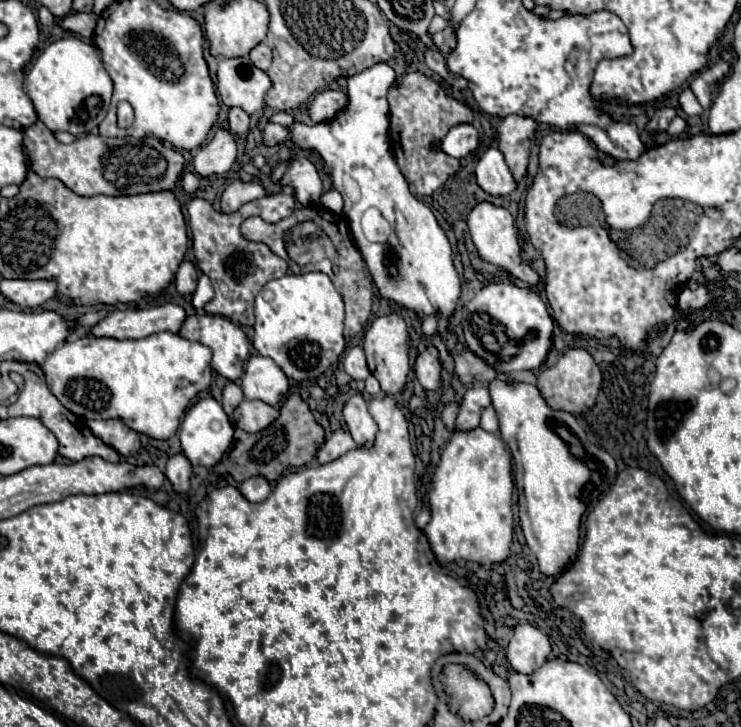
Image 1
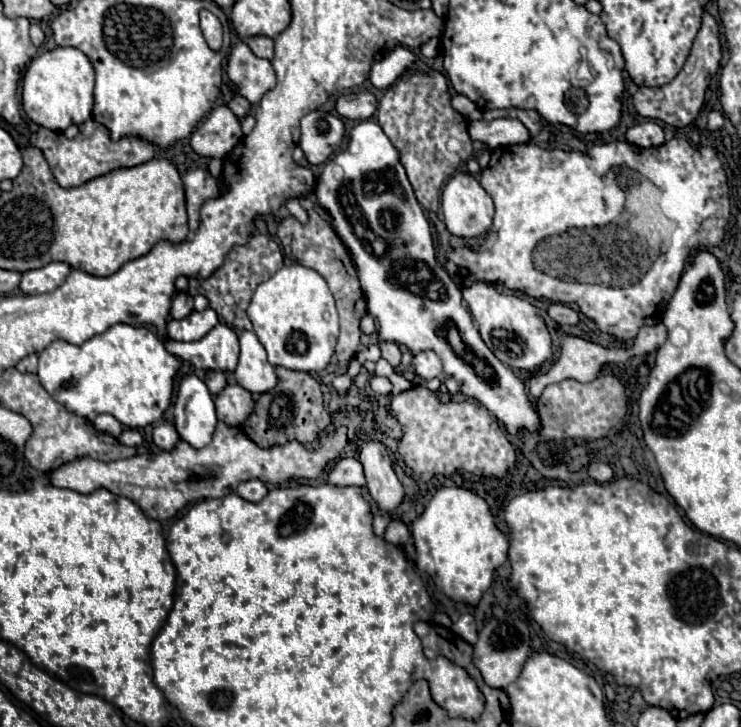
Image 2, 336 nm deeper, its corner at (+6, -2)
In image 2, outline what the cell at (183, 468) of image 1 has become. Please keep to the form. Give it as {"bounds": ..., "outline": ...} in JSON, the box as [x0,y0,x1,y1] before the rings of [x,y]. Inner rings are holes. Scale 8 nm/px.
{"bounds":[153,421,179,451],"outline":[[[161,421],[159,425],[155,425],[153,427],[153,443],[163,451],[175,449],[175,445],[179,443],[179,437],[177,437],[177,431],[173,429],[173,423]]]}

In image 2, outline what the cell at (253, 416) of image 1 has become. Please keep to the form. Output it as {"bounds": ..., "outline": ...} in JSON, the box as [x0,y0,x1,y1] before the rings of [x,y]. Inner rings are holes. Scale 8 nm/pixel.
{"bounds":[215,385,255,427],"outline":[[[227,385],[223,393],[215,397],[217,419],[229,427],[241,427],[255,409],[255,401],[241,385]]]}

